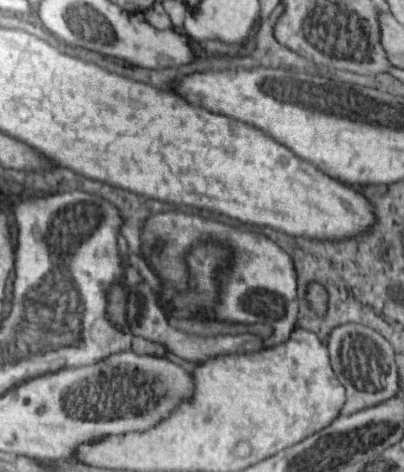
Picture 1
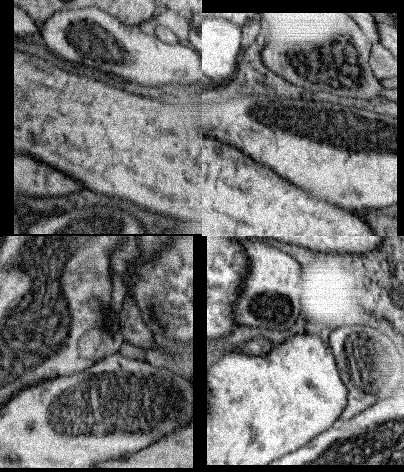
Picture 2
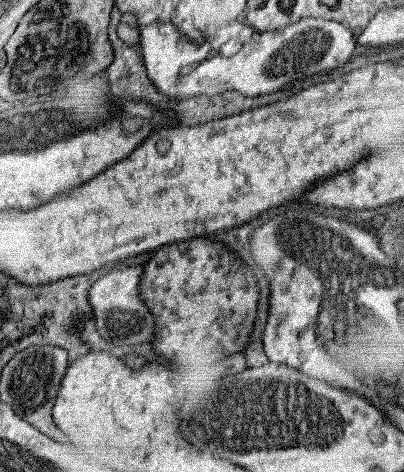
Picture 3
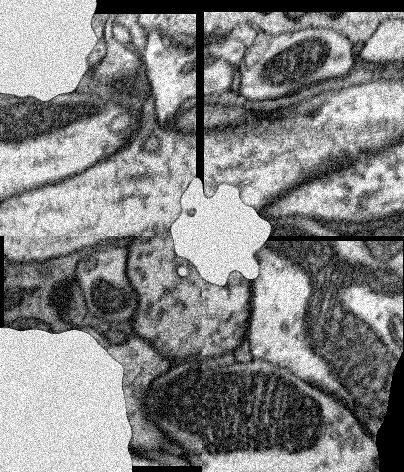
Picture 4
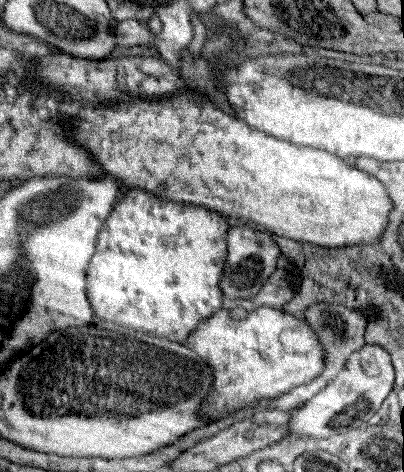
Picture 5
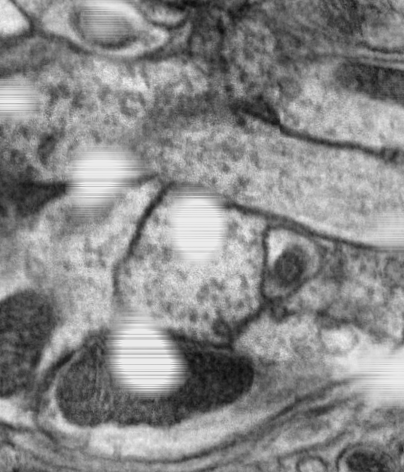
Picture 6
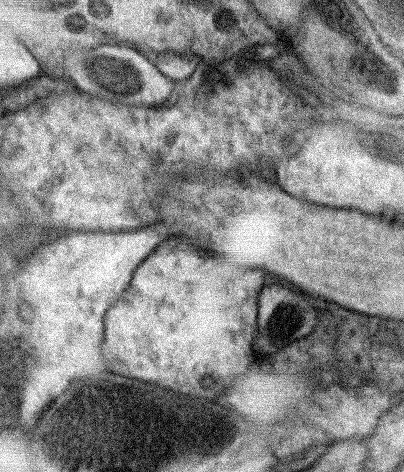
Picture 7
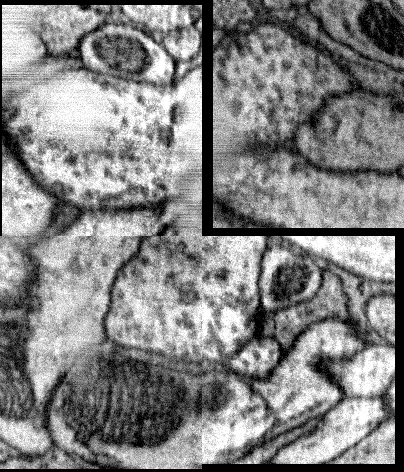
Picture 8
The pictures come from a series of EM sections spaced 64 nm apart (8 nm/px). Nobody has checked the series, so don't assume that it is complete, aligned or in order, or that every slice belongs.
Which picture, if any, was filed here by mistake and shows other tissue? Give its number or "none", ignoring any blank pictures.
none

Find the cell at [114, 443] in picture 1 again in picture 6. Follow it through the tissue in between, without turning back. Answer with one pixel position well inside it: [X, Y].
[288, 351]

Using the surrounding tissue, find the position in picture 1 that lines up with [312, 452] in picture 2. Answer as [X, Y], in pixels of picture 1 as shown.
[306, 448]

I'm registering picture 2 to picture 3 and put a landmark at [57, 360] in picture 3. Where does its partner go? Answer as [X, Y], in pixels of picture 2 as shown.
[343, 339]

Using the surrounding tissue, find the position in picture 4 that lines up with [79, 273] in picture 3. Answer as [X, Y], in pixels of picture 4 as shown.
[73, 248]

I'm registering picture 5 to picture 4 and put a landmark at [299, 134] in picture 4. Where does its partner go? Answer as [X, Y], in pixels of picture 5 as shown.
[50, 92]

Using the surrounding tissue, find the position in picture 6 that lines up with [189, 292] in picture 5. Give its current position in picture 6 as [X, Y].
[227, 295]

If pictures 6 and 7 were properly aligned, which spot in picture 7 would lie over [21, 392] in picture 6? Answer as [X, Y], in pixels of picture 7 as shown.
[3, 432]

